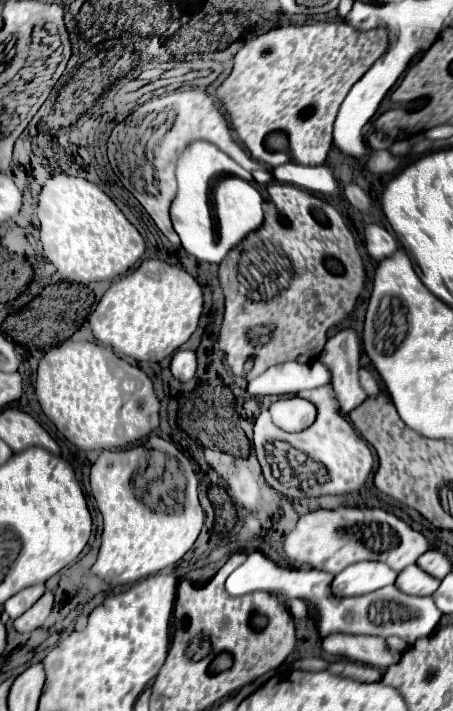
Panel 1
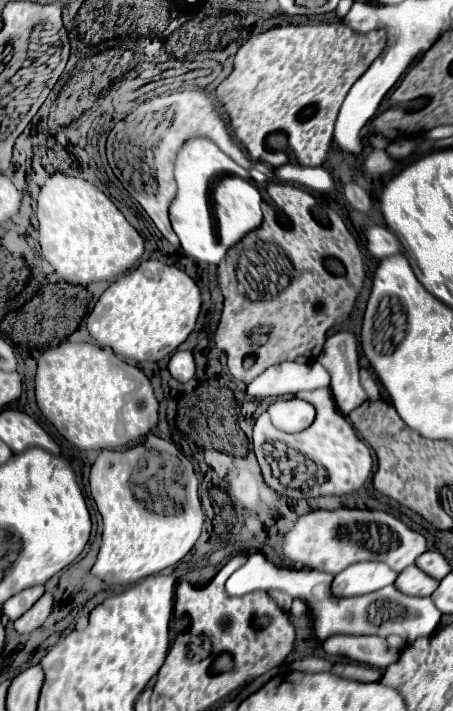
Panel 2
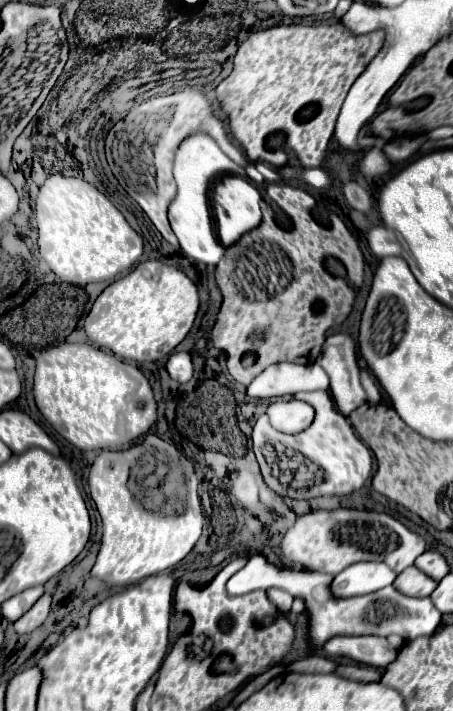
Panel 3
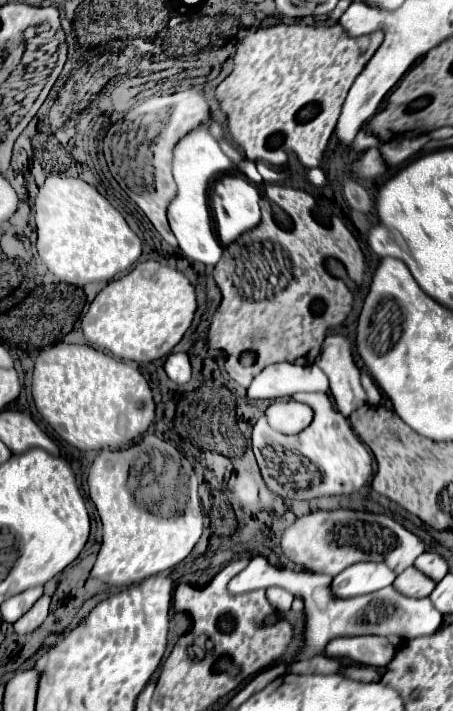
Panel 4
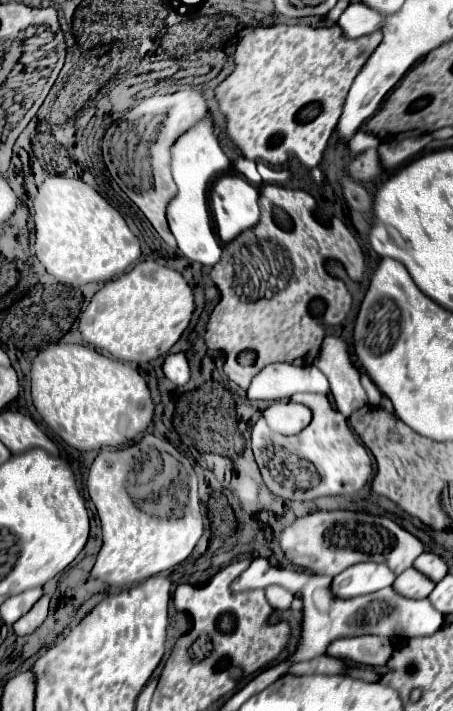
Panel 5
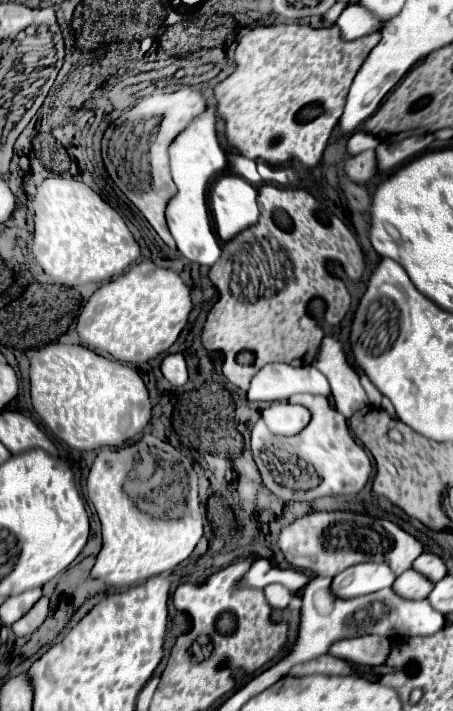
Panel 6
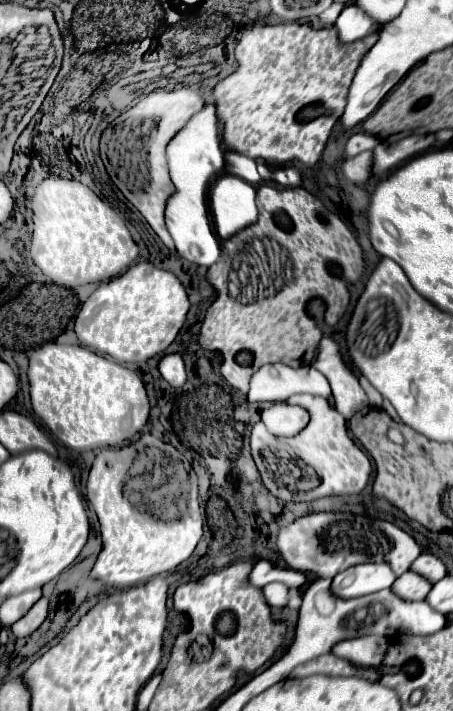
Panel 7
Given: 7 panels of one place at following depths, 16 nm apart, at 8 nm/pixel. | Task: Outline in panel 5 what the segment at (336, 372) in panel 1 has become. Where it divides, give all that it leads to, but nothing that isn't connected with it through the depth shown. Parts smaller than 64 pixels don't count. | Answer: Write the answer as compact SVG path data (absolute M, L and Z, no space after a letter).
M326 336L314 364L326 374L340 414L350 418L352 412L368 404L366 392L360 384L360 374L350 360L348 344L344 340Z

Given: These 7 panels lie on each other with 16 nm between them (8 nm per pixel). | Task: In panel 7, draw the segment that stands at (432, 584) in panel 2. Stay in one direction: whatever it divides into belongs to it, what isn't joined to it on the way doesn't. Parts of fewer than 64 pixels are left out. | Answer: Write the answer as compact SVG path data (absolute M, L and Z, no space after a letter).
M410 570L404 572L402 576L398 576L396 582L392 584L392 592L394 592L398 598L408 600L408 602L424 600L424 598L428 596L430 588L432 588L432 584L430 584L426 578L418 576L418 574L410 572Z

